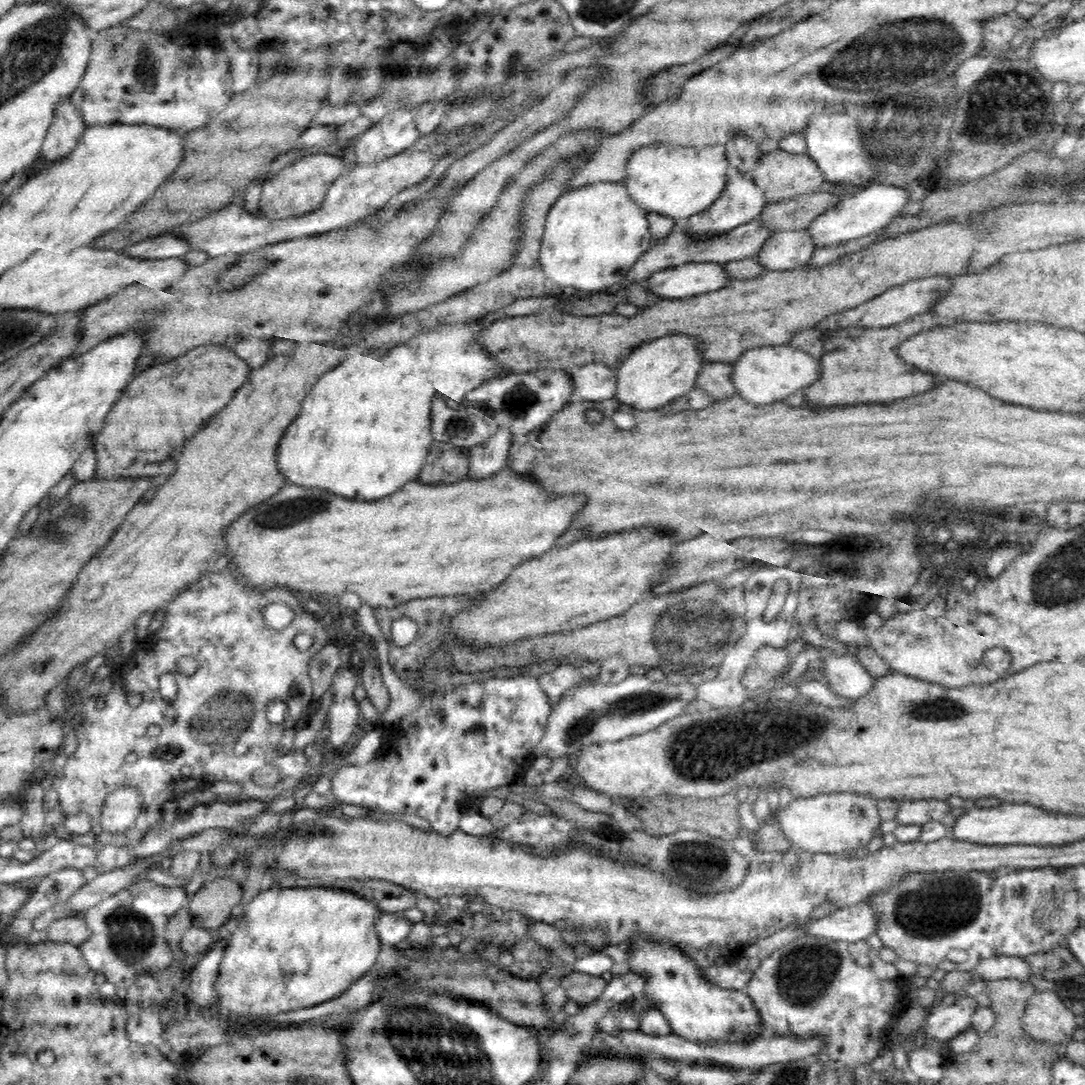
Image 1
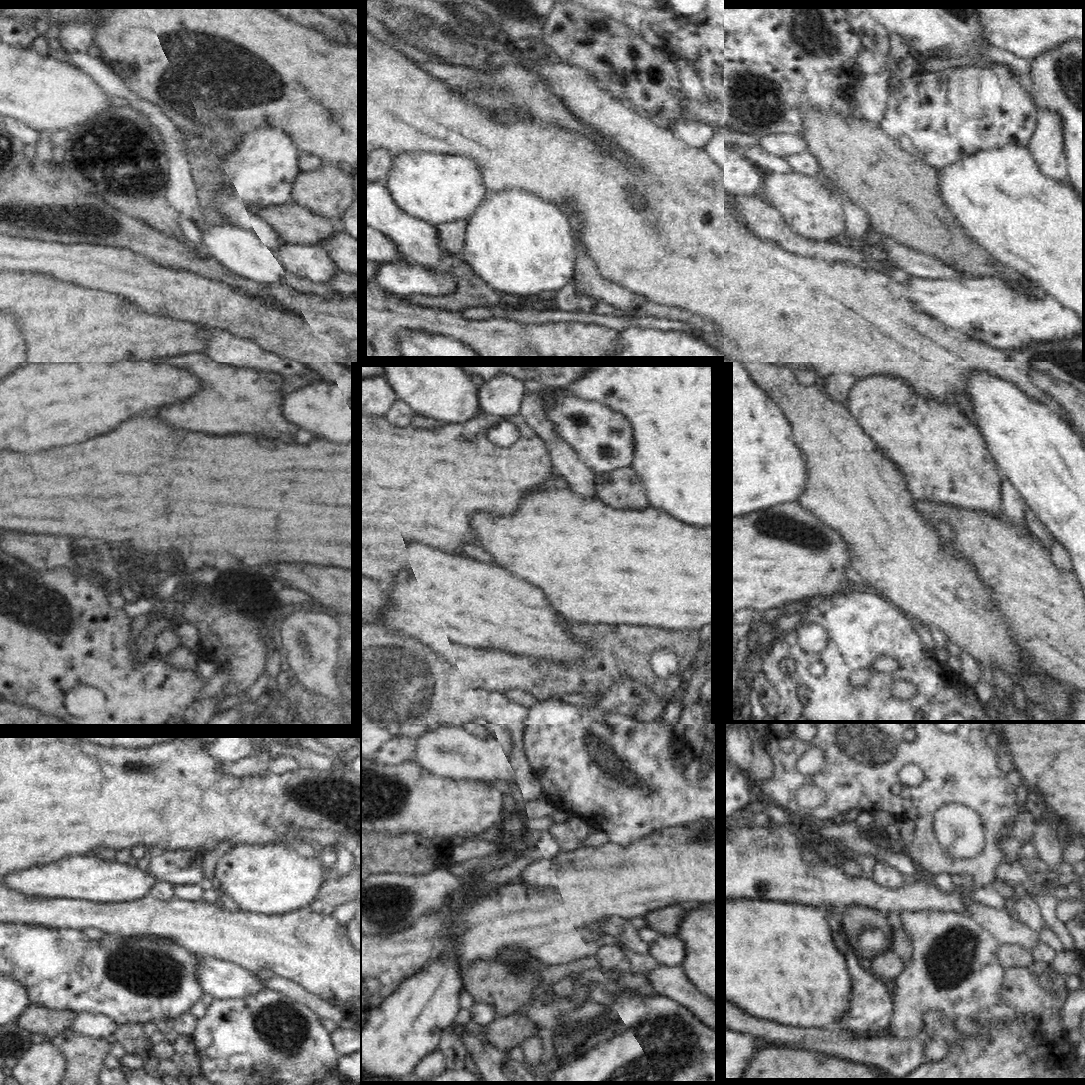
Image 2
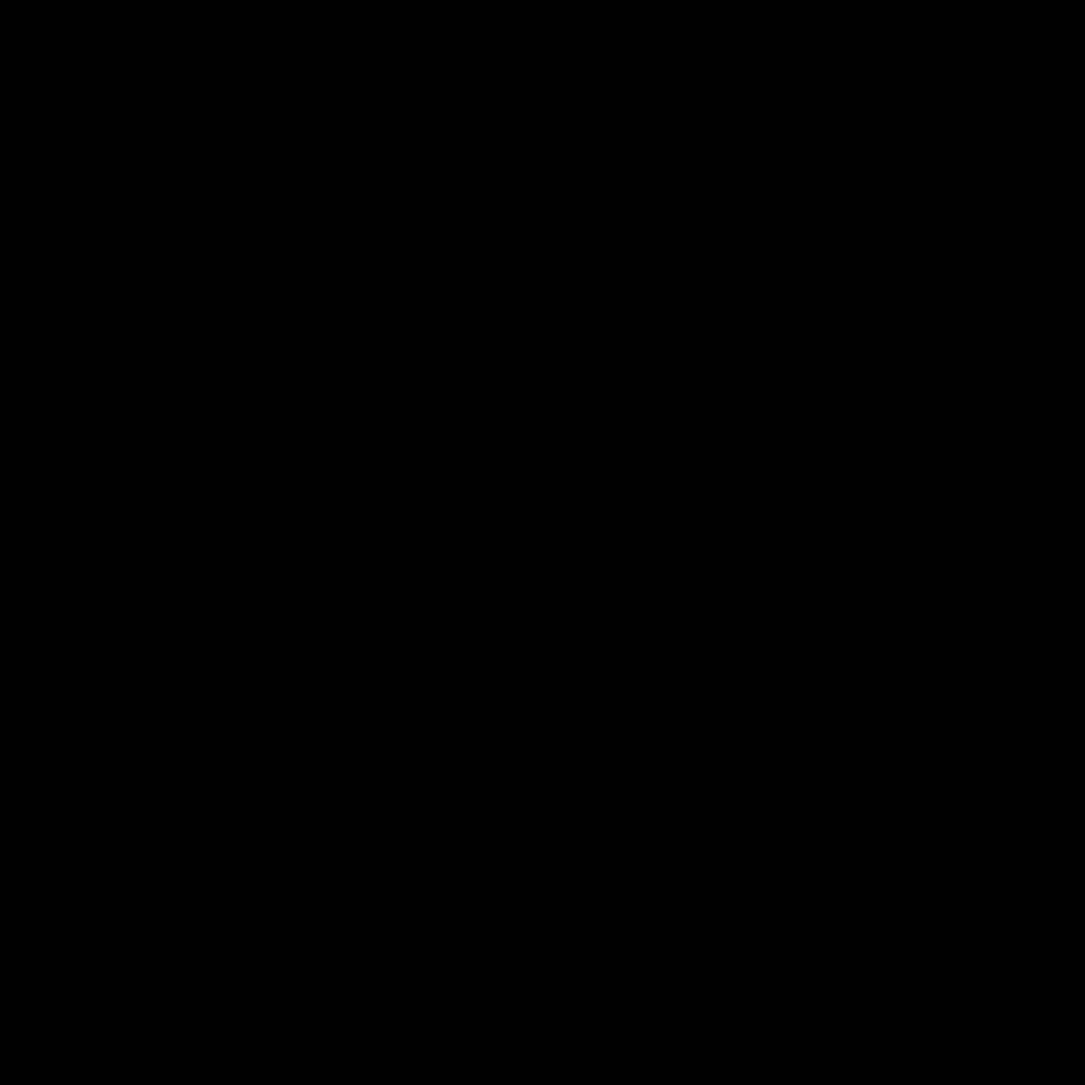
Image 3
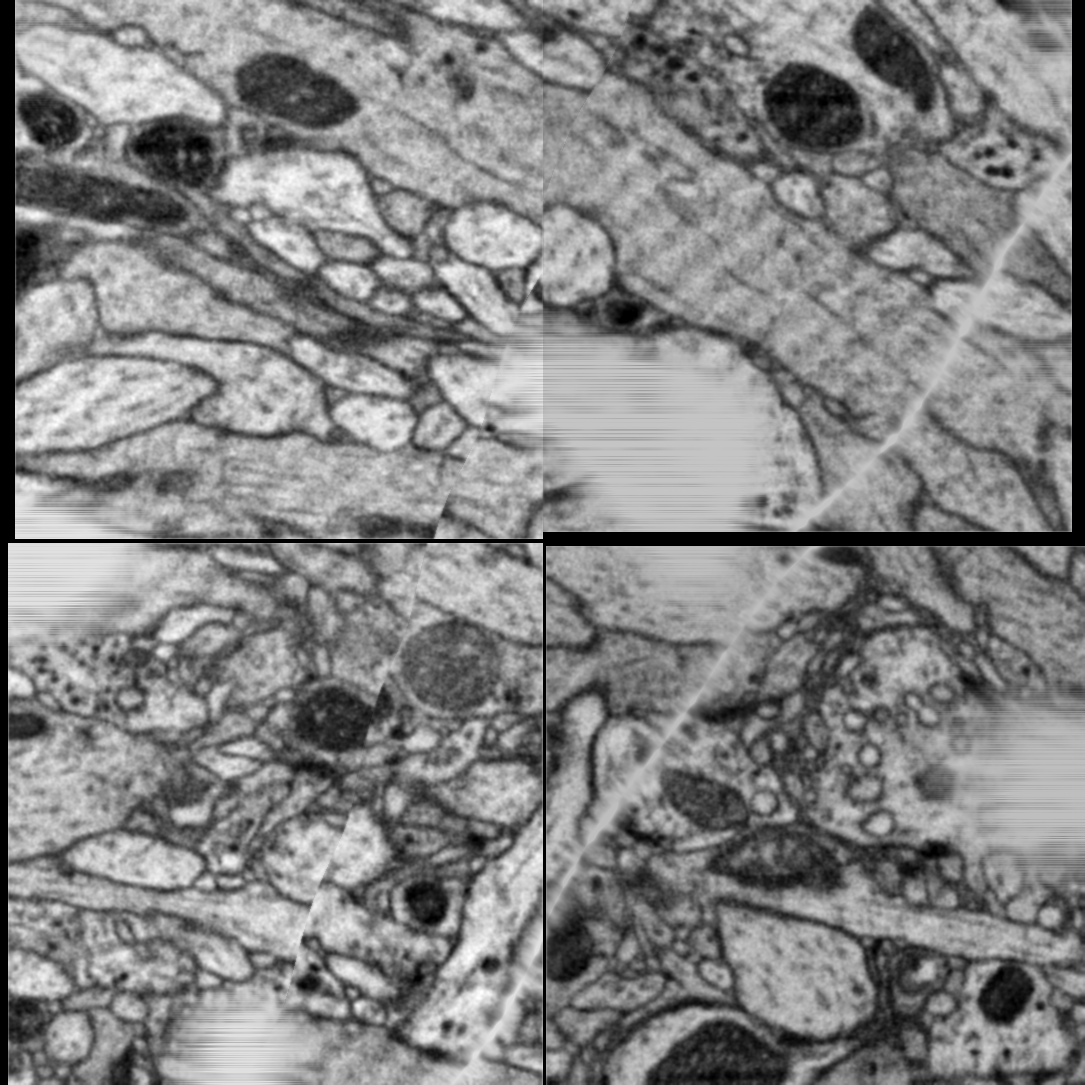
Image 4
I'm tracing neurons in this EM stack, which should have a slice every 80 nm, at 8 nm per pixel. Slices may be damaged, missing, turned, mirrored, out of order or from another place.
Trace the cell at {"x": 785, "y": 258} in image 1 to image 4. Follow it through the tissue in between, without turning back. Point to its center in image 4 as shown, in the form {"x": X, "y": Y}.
{"x": 355, "y": 281}

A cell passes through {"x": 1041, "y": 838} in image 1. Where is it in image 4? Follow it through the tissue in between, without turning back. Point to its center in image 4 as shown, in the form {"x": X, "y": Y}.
{"x": 128, "y": 857}

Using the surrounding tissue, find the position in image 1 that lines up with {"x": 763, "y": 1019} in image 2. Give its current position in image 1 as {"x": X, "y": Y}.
{"x": 314, "y": 1001}

